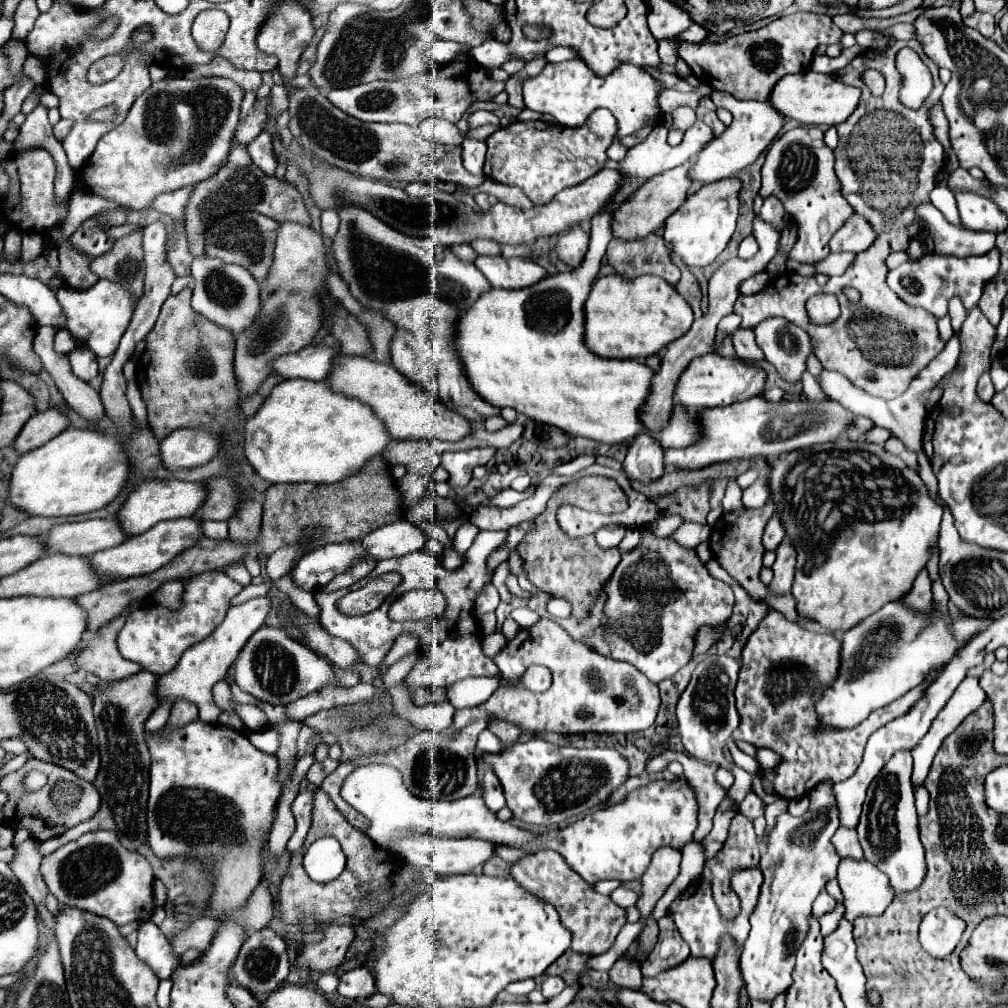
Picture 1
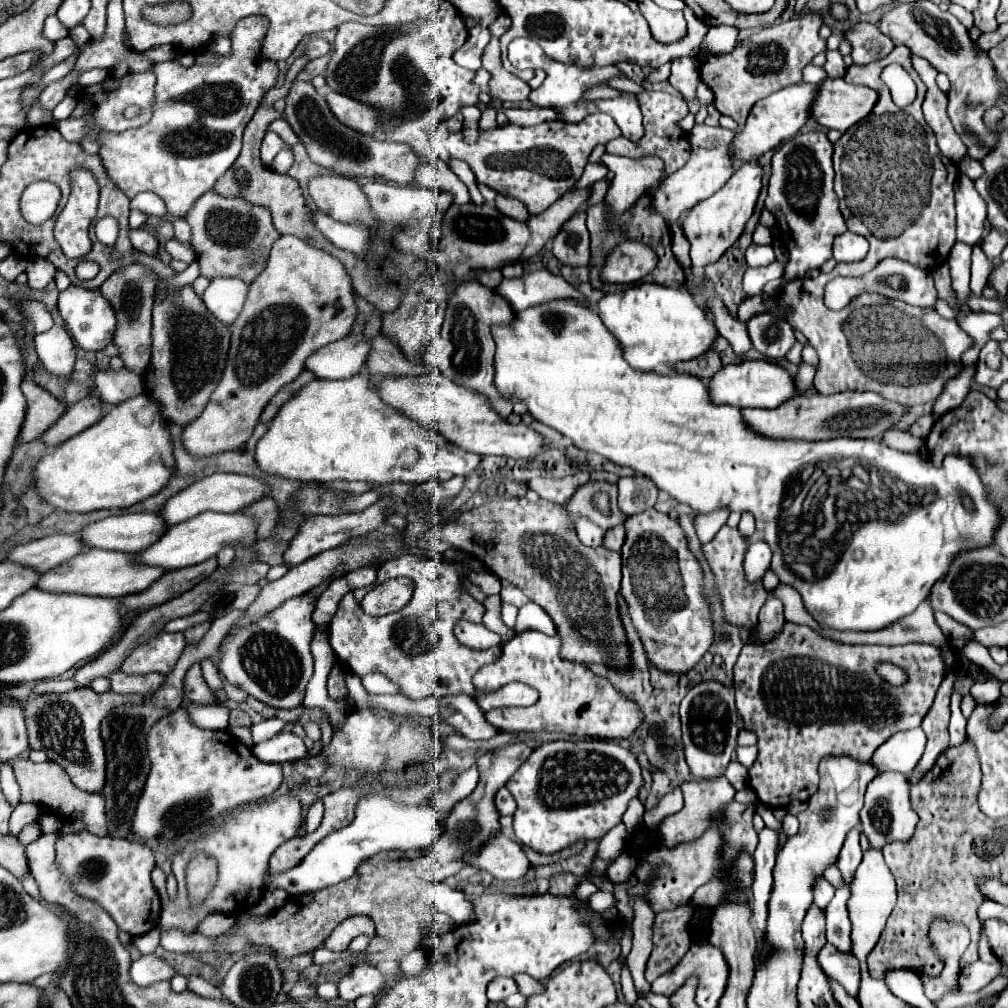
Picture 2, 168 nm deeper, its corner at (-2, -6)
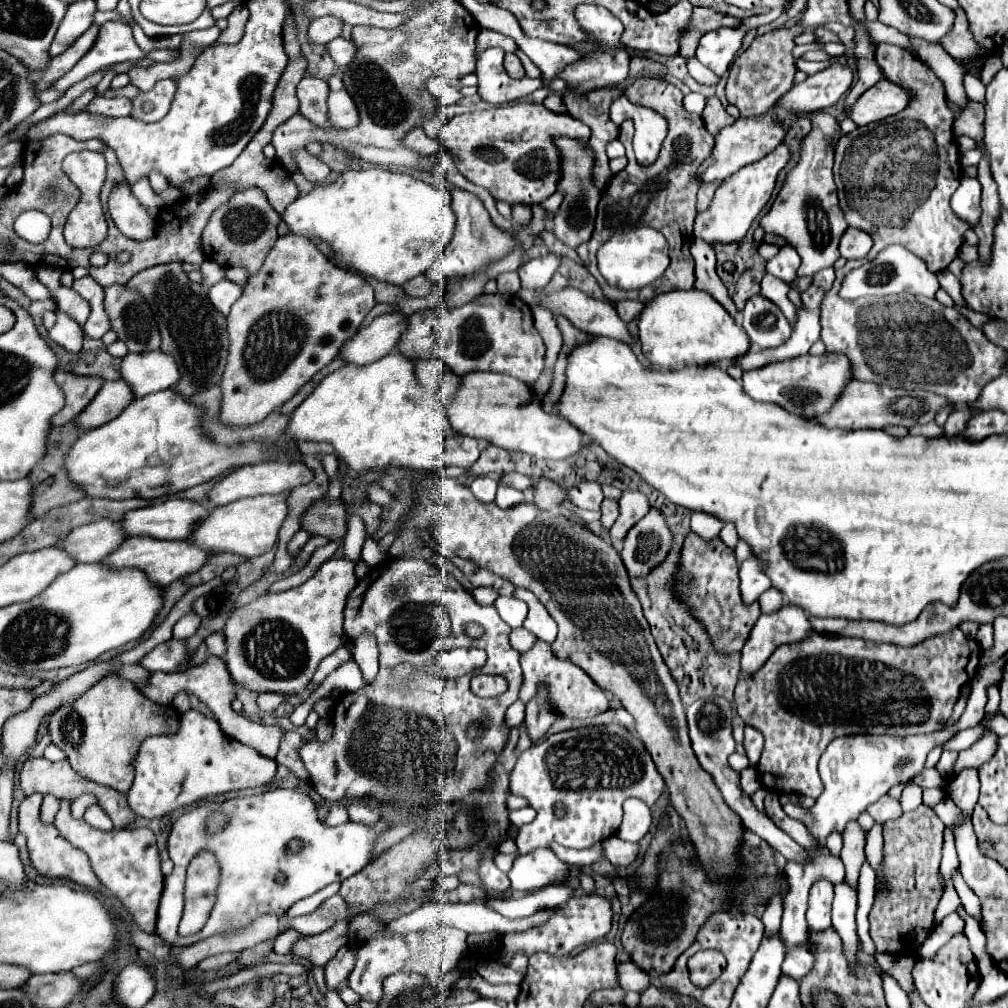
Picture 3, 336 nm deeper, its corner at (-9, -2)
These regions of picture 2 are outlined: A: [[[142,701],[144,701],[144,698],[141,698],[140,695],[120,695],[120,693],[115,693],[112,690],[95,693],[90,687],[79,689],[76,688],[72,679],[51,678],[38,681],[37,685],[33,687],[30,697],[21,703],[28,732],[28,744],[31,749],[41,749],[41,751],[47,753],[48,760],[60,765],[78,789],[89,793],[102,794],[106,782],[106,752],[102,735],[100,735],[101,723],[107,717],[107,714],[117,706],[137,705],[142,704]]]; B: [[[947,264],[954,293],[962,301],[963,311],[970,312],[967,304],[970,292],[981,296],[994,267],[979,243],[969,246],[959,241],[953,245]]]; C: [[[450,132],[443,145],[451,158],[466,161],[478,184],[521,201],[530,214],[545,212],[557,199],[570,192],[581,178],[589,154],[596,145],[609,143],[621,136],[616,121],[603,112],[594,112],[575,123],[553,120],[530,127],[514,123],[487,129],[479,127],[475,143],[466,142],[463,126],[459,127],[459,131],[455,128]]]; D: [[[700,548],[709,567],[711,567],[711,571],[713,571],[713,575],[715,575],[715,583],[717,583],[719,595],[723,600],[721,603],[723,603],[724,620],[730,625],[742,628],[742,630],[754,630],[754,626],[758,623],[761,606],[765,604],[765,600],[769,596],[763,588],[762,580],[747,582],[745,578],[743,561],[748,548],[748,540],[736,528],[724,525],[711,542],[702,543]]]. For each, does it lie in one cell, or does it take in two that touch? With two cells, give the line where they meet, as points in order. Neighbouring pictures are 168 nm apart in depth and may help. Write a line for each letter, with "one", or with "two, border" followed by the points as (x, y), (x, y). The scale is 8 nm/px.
A: two, border (75, 688), (59, 693), (42, 692), (32, 694)
B: two, border (972, 246), (969, 268), (969, 288), (971, 291)
C: one
D: one

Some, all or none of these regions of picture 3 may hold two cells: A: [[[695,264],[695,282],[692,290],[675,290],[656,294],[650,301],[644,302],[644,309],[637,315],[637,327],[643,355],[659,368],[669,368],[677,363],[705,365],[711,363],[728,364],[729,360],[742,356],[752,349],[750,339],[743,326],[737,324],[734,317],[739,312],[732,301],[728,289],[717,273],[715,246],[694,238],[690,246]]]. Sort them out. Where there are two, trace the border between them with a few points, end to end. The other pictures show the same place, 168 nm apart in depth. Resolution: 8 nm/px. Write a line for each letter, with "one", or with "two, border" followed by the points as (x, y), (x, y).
A: two, border (693, 289), (709, 292), (733, 317)

